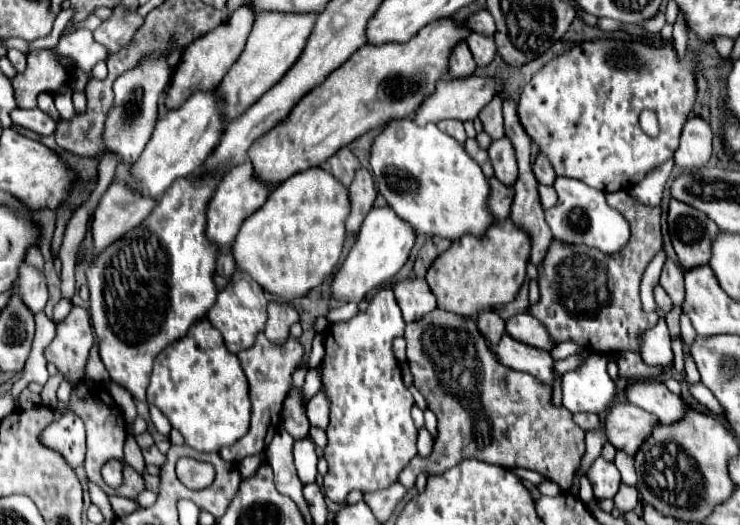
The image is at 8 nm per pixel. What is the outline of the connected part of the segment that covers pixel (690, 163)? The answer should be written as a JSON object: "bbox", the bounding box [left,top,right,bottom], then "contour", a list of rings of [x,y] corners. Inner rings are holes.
{"bbox":[674,115,712,169],"contour":[[[698,115],[686,121],[680,147],[674,153],[674,161],[682,169],[698,169],[708,163],[712,155],[712,129],[710,123]]]}

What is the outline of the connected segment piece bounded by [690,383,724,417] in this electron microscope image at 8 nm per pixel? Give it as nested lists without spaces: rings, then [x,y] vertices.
[[[700,383],[700,385],[690,385],[690,393],[692,393],[692,397],[700,403],[700,405],[706,405],[712,413],[716,413],[716,415],[724,415],[722,413],[722,405],[716,401],[716,397]]]

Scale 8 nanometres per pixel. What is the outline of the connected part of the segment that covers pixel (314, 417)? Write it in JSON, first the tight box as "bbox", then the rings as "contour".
{"bbox":[306,389,330,429],"contour":[[[320,389],[306,405],[306,413],[312,425],[326,429],[328,427],[328,415],[330,415],[330,399],[326,397],[326,391]]]}

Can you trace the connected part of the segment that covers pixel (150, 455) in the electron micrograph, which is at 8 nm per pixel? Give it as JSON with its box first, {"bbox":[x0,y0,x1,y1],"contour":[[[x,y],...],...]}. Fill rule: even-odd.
{"bbox":[142,445,166,467],"contour":[[[152,445],[148,449],[142,449],[142,453],[144,453],[146,465],[158,465],[158,467],[162,467],[162,461],[166,461],[166,455],[160,453],[156,445]]]}

